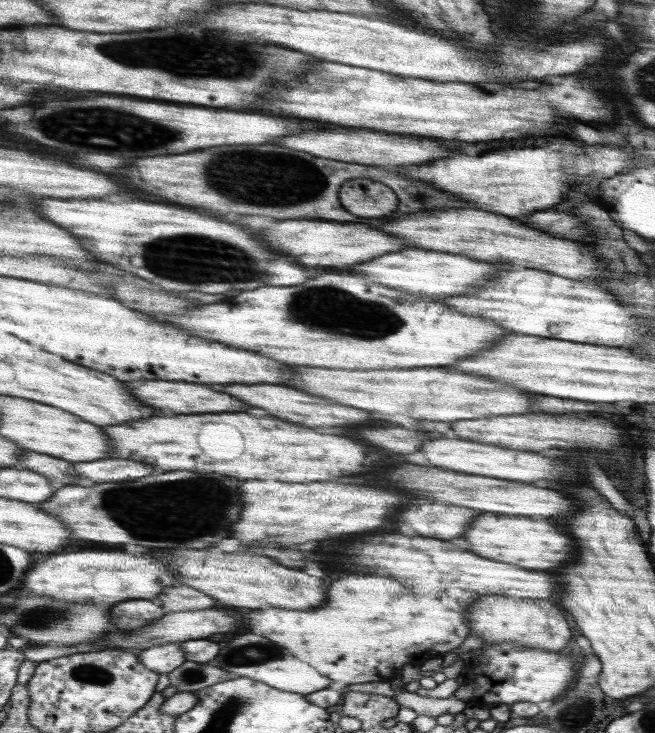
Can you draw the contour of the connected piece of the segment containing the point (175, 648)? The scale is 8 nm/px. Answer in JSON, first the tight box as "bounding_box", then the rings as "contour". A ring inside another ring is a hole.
{"bounding_box":[139,644,186,675],"contour":[[[162,644],[146,648],[140,653],[139,658],[145,667],[155,670],[160,675],[178,668],[186,661],[186,654],[181,644]]]}

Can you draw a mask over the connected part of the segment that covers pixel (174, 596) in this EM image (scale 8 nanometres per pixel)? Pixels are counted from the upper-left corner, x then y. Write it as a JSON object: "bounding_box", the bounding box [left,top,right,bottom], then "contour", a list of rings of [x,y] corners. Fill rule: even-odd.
{"bounding_box":[158,586,216,612],"contour":[[[178,586],[178,588],[166,588],[158,594],[158,600],[164,608],[164,612],[174,610],[196,610],[196,608],[210,608],[216,604],[216,600],[200,590],[194,590],[190,586]]]}

